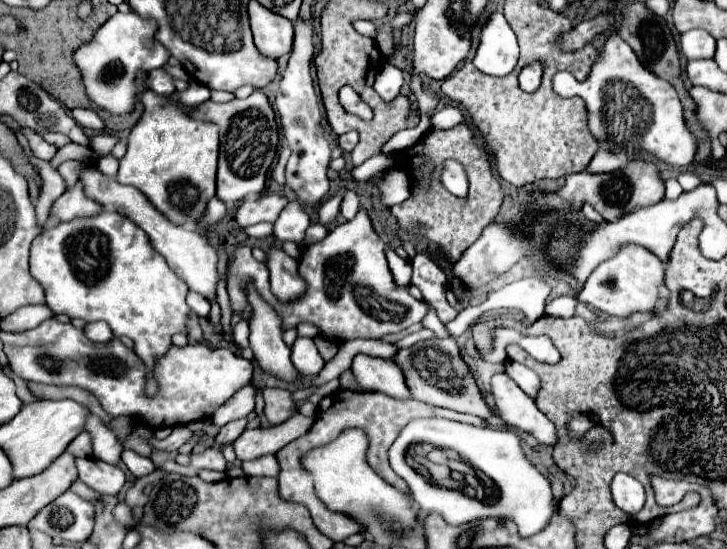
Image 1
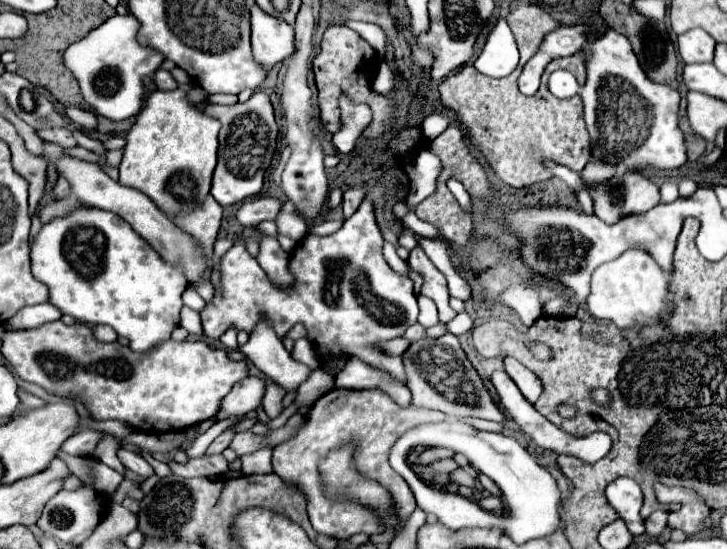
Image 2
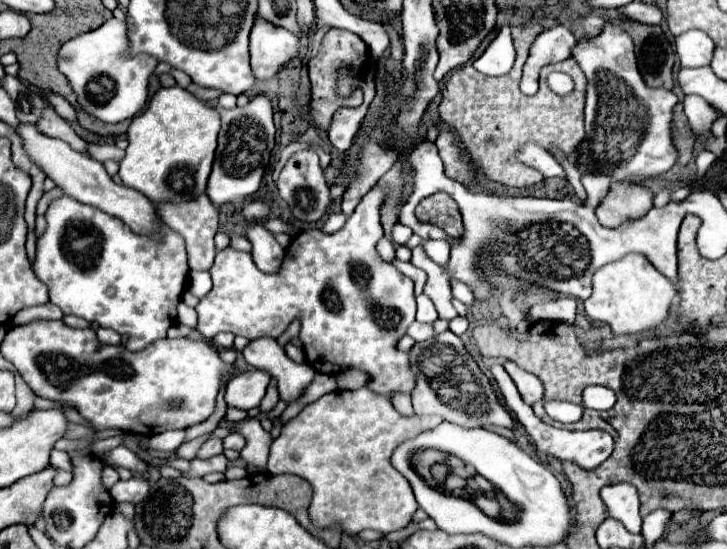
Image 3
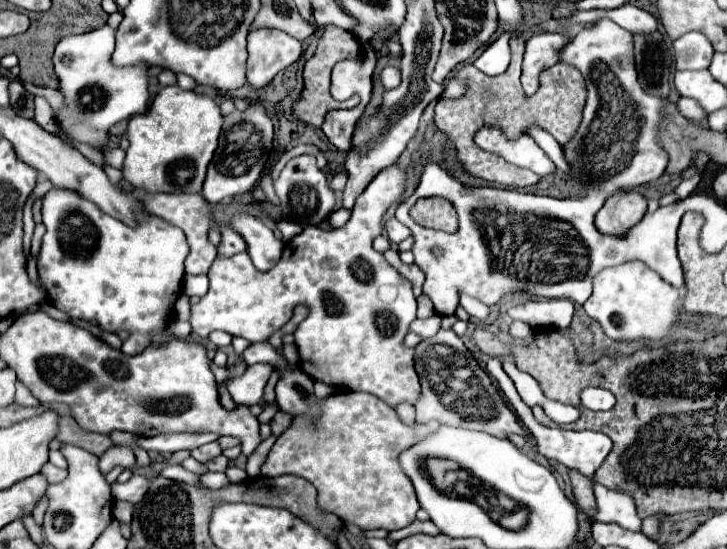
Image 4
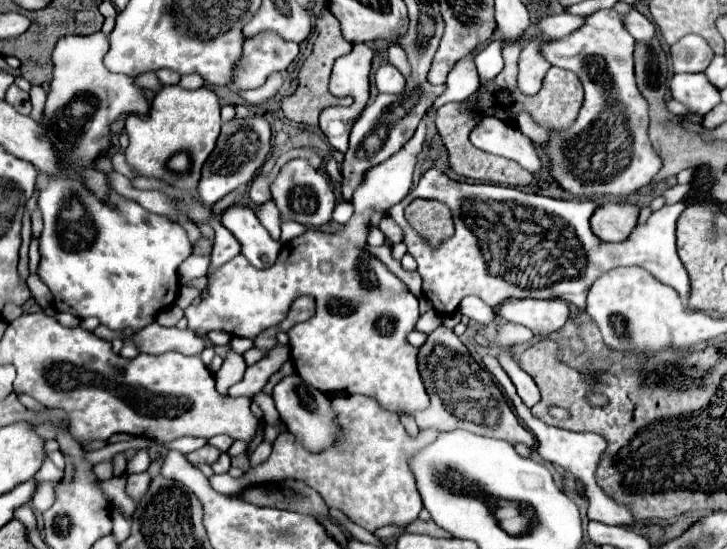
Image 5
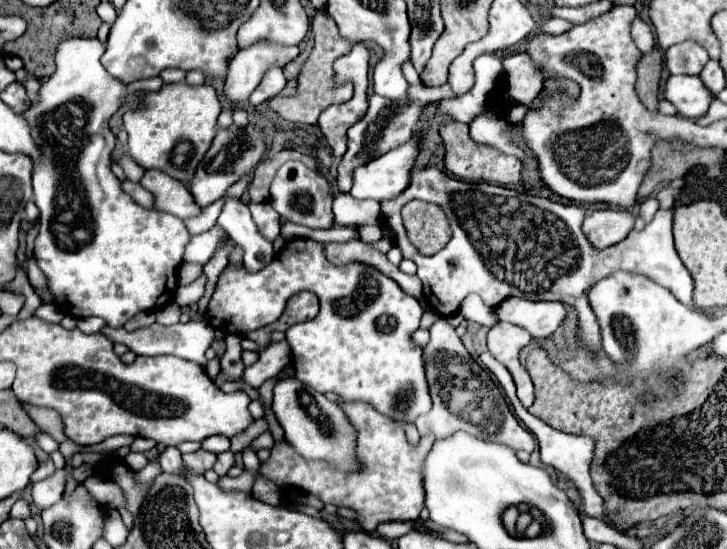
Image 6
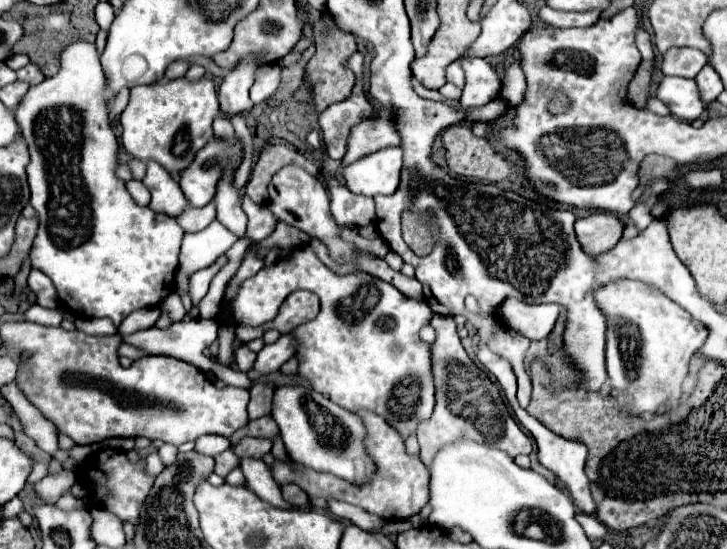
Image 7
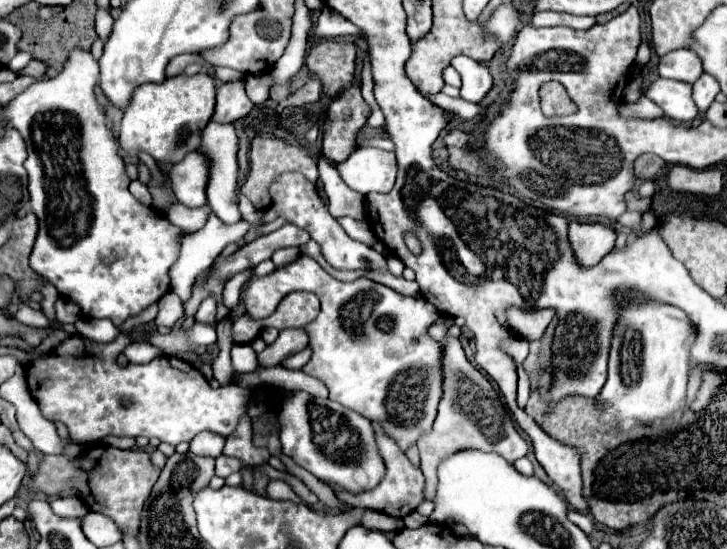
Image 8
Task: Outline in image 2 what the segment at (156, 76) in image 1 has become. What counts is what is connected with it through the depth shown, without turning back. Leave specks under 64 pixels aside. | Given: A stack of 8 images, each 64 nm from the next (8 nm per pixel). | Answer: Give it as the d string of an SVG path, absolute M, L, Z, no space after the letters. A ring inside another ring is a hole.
M158 70L156 74L154 74L154 82L156 82L156 86L160 88L160 90L174 90L174 88L178 88L178 84L176 84L176 80L170 76L170 72L166 72L166 70Z

